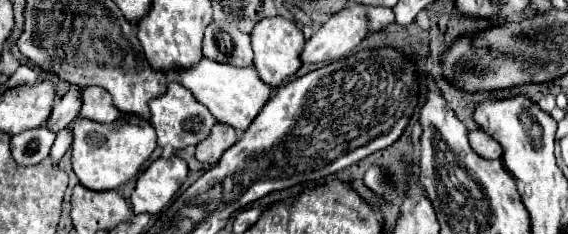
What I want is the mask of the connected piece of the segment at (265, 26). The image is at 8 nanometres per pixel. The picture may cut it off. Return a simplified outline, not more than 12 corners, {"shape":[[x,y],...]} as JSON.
{"shape":[[262,18],[250,32],[258,76],[280,86],[300,66],[292,20]]}

